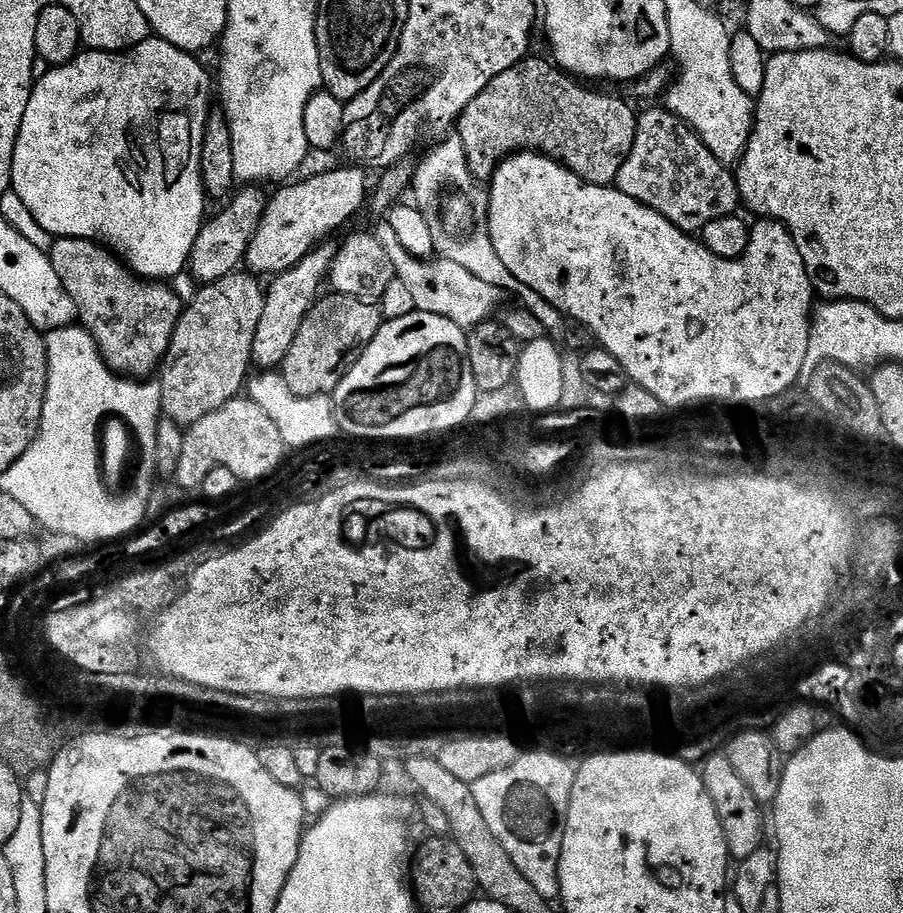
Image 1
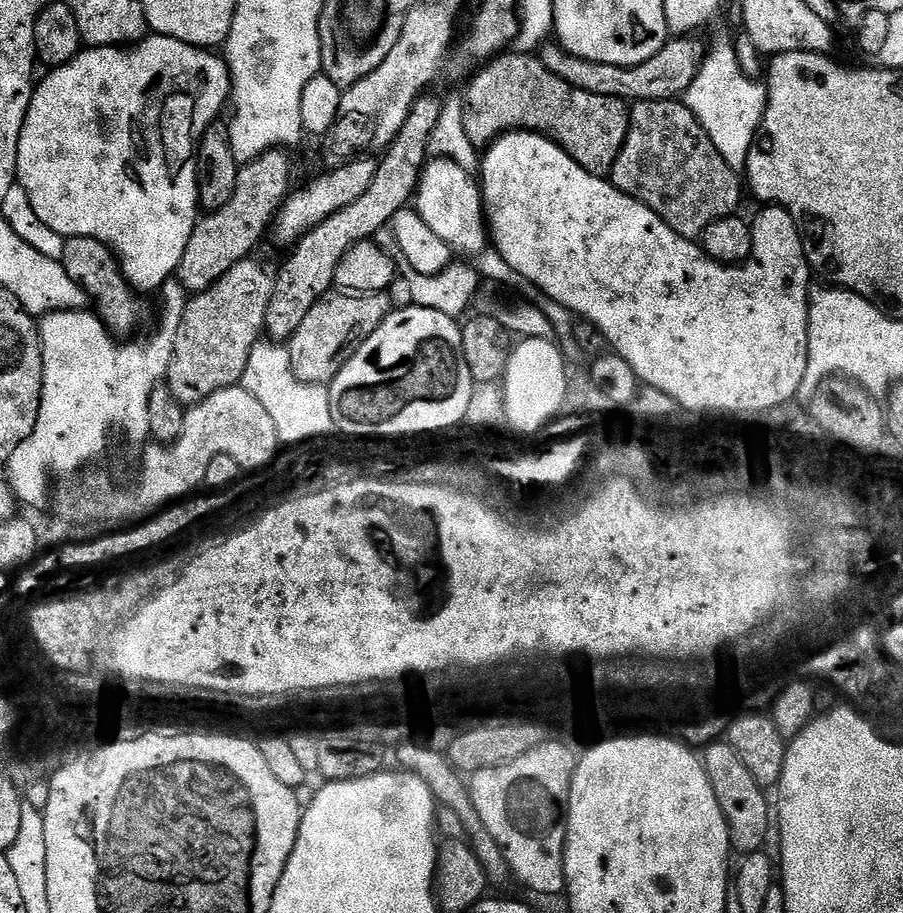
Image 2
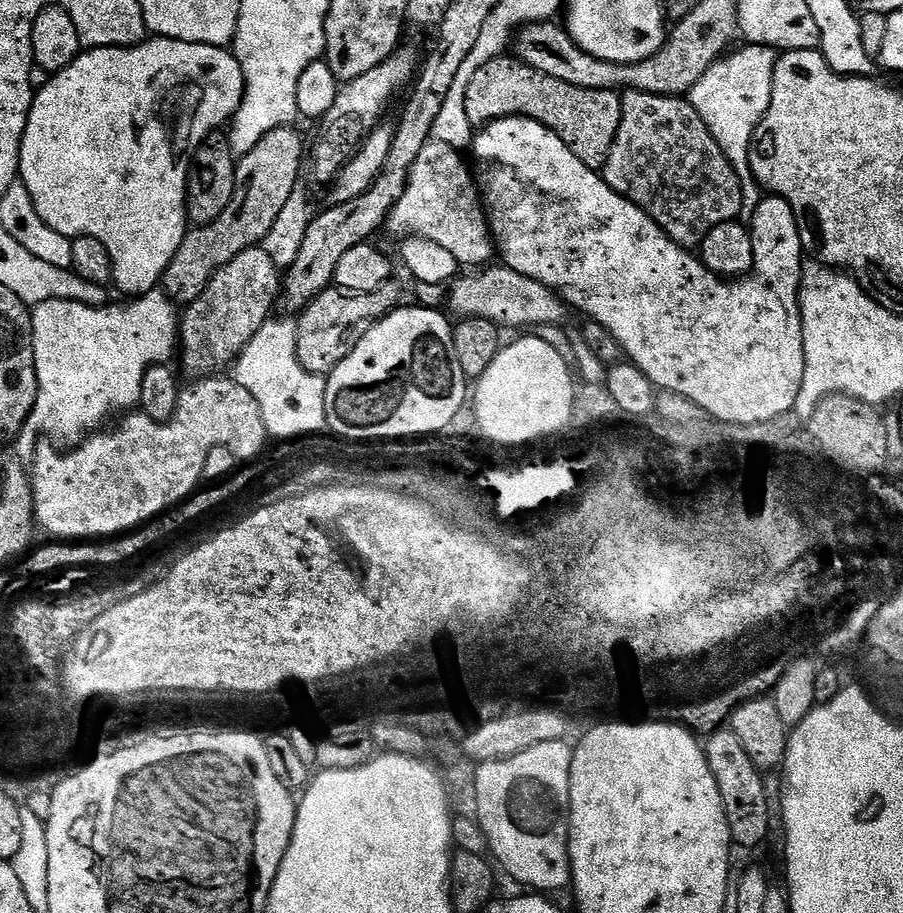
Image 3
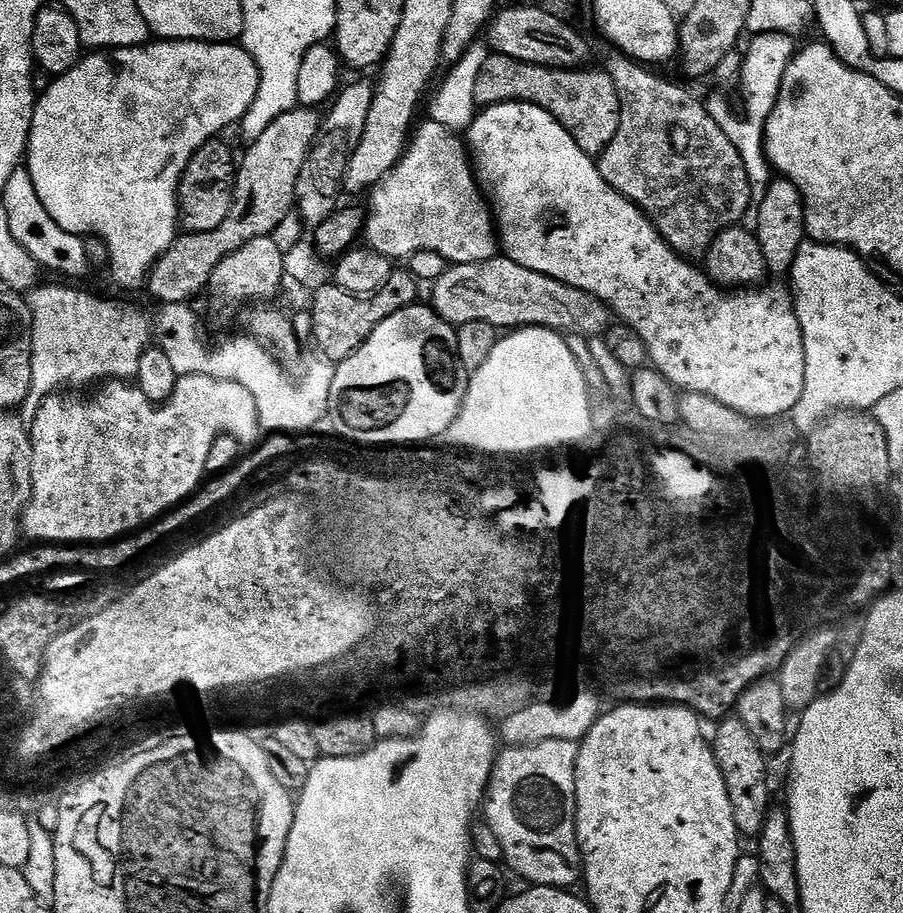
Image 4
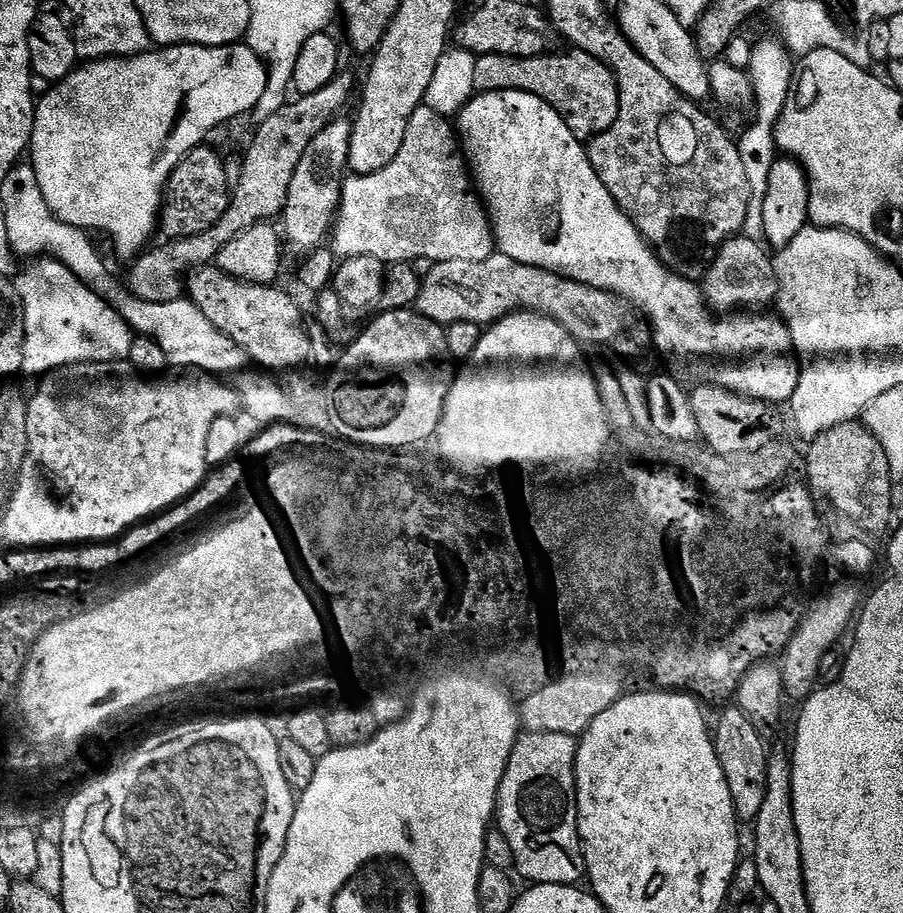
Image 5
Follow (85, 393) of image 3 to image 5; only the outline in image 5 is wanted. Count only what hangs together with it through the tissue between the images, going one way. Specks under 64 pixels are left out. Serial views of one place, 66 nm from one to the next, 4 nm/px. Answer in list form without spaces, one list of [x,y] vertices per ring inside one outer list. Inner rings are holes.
[[[36,258],[29,264],[32,265],[14,280],[16,294],[24,308],[23,375],[43,378],[74,364],[111,364],[129,359],[134,331],[110,305],[87,289],[60,260]]]

